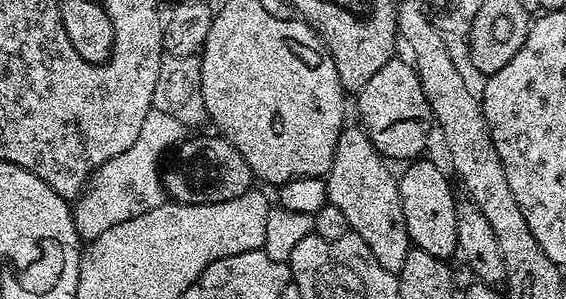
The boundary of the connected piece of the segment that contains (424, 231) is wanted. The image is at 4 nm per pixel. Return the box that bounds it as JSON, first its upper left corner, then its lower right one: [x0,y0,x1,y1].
[397,160,457,259]

